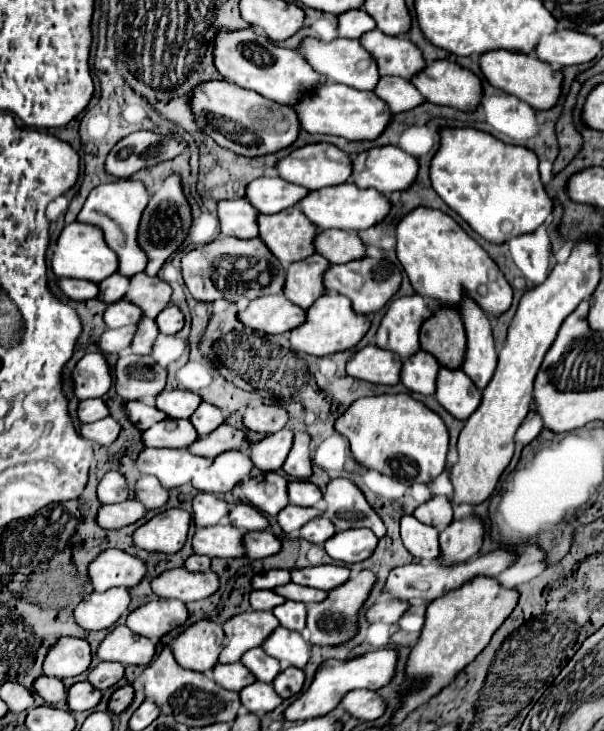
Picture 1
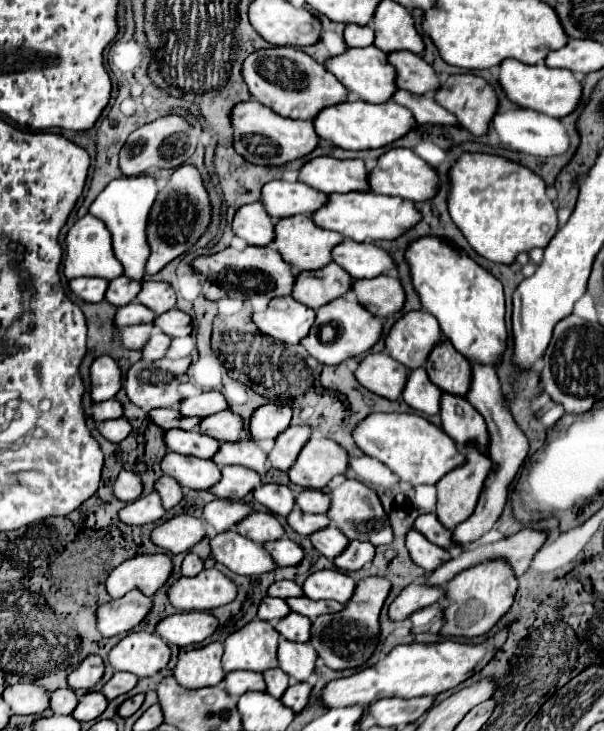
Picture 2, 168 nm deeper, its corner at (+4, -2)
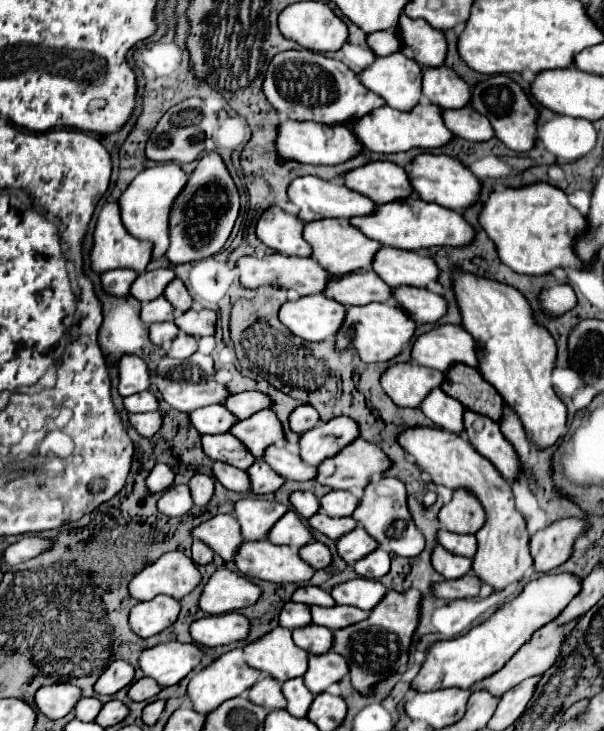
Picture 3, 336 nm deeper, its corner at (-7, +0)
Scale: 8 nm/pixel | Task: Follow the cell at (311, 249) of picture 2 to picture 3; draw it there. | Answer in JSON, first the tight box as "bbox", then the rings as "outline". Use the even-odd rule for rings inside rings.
{"bbox":[304,219,380,277],"outline":[[[320,219],[310,221],[304,225],[304,241],[312,247],[312,259],[318,261],[328,273],[340,277],[344,273],[350,273],[352,269],[370,269],[370,261],[374,253],[380,249],[378,241],[368,239],[358,229],[354,229],[348,219]]]}

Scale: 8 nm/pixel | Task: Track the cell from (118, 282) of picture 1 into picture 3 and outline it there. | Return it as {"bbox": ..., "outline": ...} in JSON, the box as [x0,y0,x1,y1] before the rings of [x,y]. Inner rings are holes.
{"bbox":[130,269,174,303],"outline":[[[156,269],[156,271],[146,271],[142,275],[136,277],[136,281],[130,287],[130,295],[134,299],[138,299],[140,303],[144,301],[152,301],[156,297],[162,295],[164,287],[174,279],[174,271],[172,269]]]}

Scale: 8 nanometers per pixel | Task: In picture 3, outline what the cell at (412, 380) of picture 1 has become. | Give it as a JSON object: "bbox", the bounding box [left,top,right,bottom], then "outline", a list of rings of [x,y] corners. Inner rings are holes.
{"bbox":[420,387,464,433],"outline":[[[440,387],[432,389],[428,393],[428,397],[424,397],[424,401],[420,403],[420,409],[436,427],[452,431],[452,433],[464,431],[462,429],[464,427],[464,423],[462,423],[464,407],[454,397],[448,397]]]}

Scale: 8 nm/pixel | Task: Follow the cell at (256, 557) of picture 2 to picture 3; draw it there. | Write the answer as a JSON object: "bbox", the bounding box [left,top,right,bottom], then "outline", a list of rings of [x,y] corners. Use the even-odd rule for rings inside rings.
{"bbox":[234,539,314,583],"outline":[[[268,539],[242,541],[234,563],[242,575],[274,583],[304,583],[314,575],[314,569],[298,557],[296,549],[274,545]]]}

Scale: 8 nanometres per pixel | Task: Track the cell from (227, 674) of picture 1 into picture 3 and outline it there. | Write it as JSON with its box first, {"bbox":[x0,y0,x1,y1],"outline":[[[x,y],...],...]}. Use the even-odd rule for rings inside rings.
{"bbox":[248,675,286,711],"outline":[[[268,675],[262,677],[258,683],[254,683],[248,689],[248,699],[256,705],[262,705],[268,711],[286,707],[286,699],[280,691],[280,683],[274,677],[268,677]]]}

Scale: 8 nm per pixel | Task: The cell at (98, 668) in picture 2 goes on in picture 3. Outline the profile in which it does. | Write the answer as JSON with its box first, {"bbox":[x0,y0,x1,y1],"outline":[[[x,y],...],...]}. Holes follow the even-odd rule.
{"bbox":[94,661,134,695],"outline":[[[112,661],[104,673],[98,677],[98,681],[94,683],[94,691],[98,695],[114,695],[116,691],[120,691],[122,687],[130,685],[134,677],[134,667],[126,661]]]}

